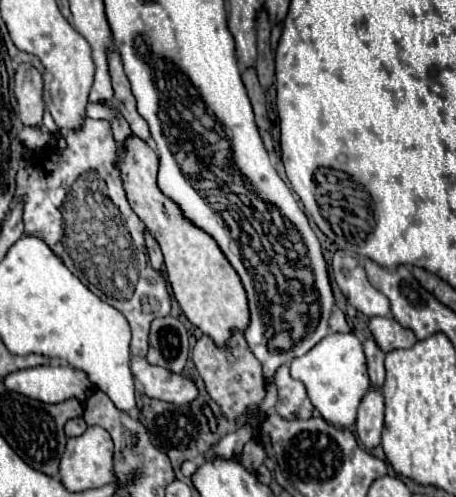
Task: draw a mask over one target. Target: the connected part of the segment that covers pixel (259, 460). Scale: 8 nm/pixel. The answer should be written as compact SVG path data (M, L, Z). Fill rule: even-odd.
M250 441L246 447L244 447L244 453L242 453L242 465L248 469L248 471L256 471L262 463L264 463L266 455L264 455L264 449L260 445L256 445L256 441Z

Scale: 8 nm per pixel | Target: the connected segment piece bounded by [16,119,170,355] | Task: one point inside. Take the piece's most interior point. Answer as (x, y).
(75, 201)

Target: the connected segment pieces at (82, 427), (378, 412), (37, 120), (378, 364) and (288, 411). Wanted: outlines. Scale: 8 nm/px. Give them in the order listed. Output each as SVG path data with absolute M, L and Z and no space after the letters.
M70 419L66 423L66 435L68 437L80 437L86 429L88 429L88 425L84 423L84 419Z
M370 389L358 409L356 435L362 441L362 445L368 451L372 451L382 441L382 429L384 429L384 397L382 391Z
M22 63L16 69L14 95L20 107L20 121L26 127L40 127L44 115L44 81L42 75L30 65Z
M368 339L364 341L364 353L366 353L366 361L368 361L368 375L370 375L370 385L372 387L382 387L386 373L384 373L384 353L380 351L380 347Z
M280 365L274 373L274 381L278 387L278 403L276 413L284 419L310 419L314 407L306 395L304 383L290 377L288 365Z

